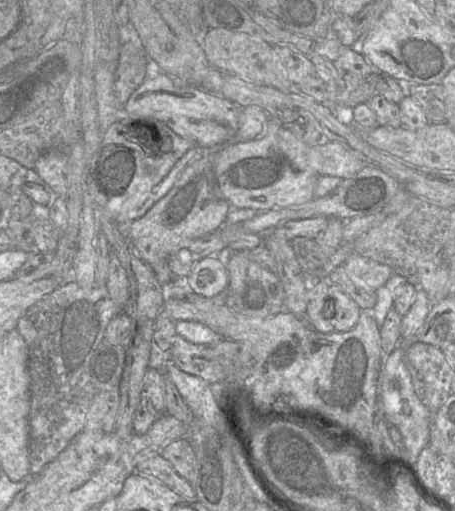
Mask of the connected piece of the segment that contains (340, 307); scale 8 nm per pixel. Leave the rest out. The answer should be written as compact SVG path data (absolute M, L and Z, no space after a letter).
M328 276L321 279L324 279L328 285L329 297L335 303L335 314L329 319L334 330L346 332L353 329L359 320L362 309Z

